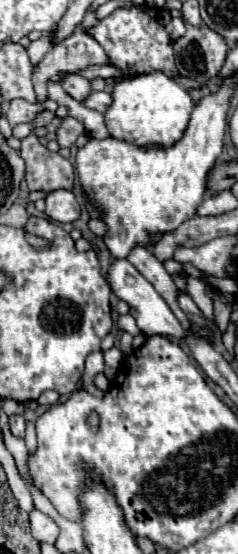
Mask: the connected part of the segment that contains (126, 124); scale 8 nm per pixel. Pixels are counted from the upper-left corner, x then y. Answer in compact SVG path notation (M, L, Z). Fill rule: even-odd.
M162 72L138 74L118 80L112 88L112 104L104 112L106 126L112 138L128 140L132 144L174 144L188 126L194 104L188 92Z

